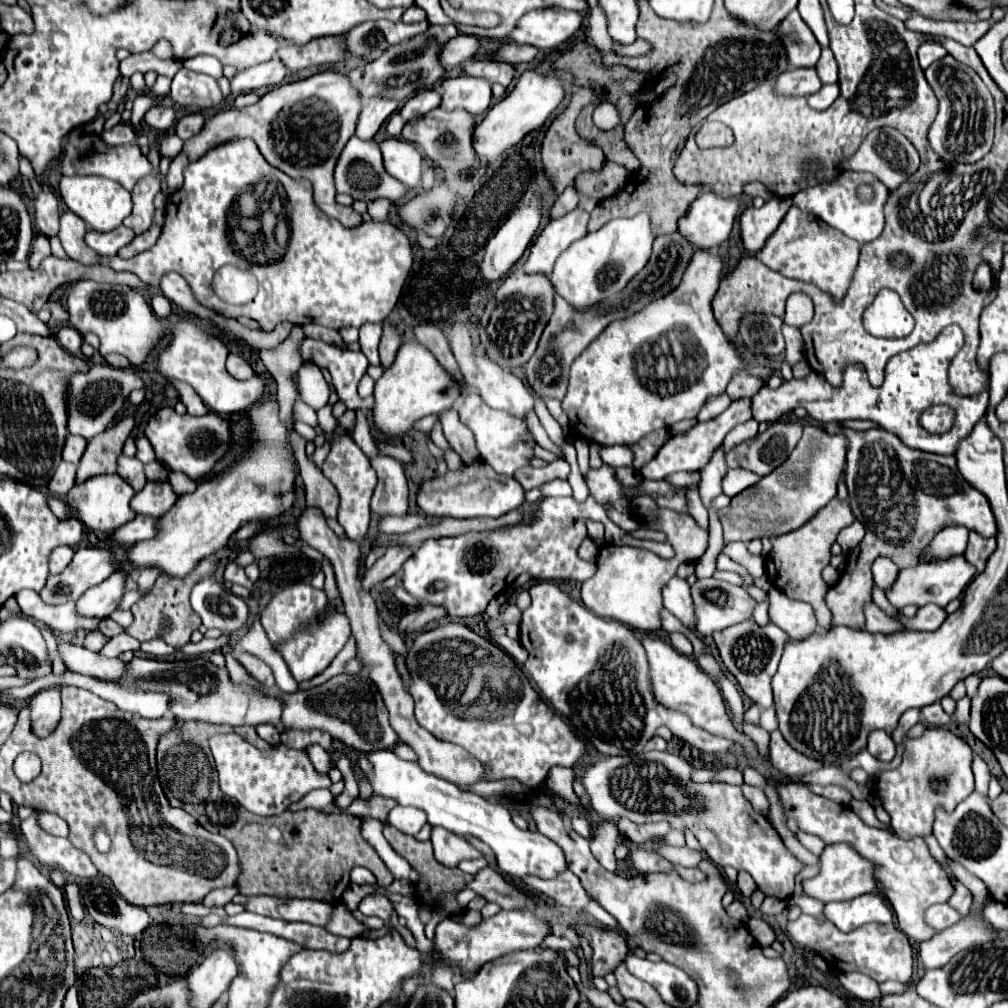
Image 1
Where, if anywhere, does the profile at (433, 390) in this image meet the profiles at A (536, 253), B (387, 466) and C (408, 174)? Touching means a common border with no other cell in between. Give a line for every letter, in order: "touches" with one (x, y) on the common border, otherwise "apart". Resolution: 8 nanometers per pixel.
A: apart
B: apart
C: apart

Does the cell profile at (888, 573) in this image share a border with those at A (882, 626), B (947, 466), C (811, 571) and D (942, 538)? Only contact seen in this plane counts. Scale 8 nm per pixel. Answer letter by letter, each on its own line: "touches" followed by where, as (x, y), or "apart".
A: apart
B: touches (874, 561)
C: apart
D: apart

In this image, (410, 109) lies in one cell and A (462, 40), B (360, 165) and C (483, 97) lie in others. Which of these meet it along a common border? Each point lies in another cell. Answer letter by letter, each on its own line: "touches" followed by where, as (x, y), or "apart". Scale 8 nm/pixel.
A: apart
B: apart
C: touches (440, 94)

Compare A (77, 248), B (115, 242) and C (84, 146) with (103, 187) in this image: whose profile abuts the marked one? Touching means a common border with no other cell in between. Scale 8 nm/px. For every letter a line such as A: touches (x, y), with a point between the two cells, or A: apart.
A: touches (78, 216)
B: touches (107, 231)
C: touches (100, 176)

